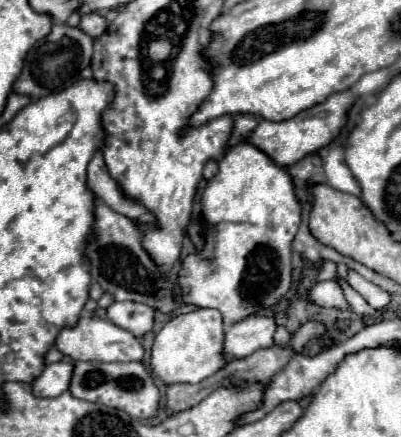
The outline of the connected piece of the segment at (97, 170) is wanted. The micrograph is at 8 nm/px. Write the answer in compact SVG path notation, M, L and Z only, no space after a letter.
M97 151L93 155L93 159L89 161L89 165L87 165L87 187L103 203L107 203L117 213L127 215L131 221L141 221L141 223L153 221L153 217L147 213L147 209L143 209L141 205L137 205L137 203L129 201L127 197L123 197L123 193L119 191L117 183L107 173L107 167L105 167L103 153L101 151Z

